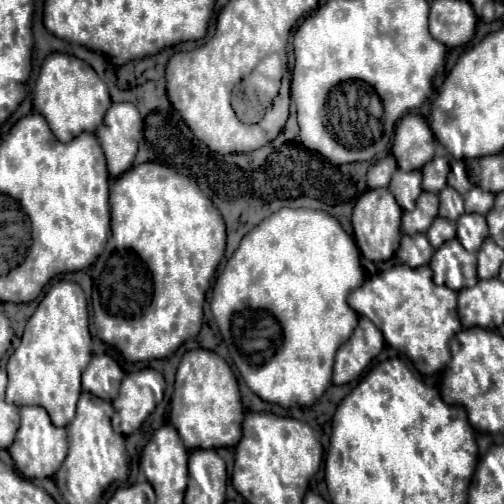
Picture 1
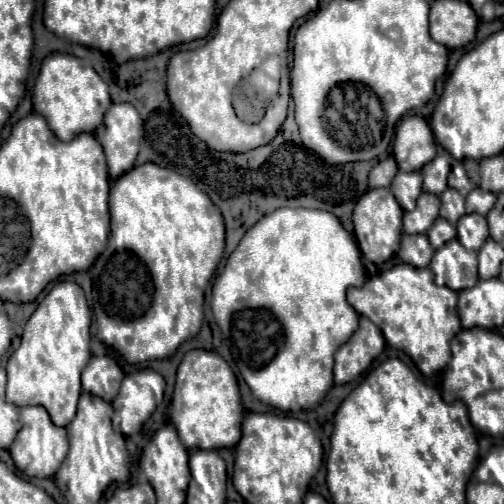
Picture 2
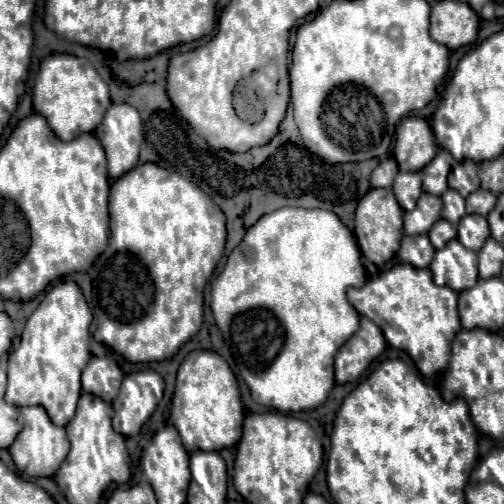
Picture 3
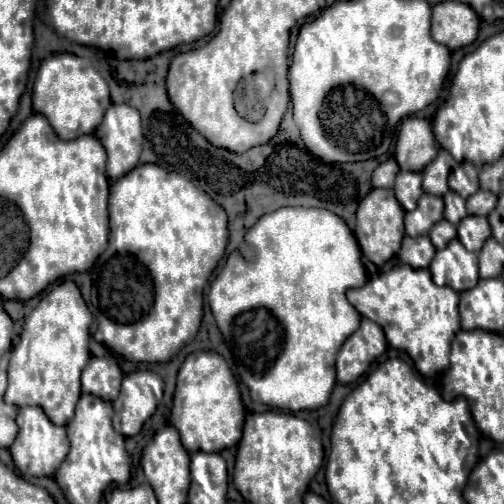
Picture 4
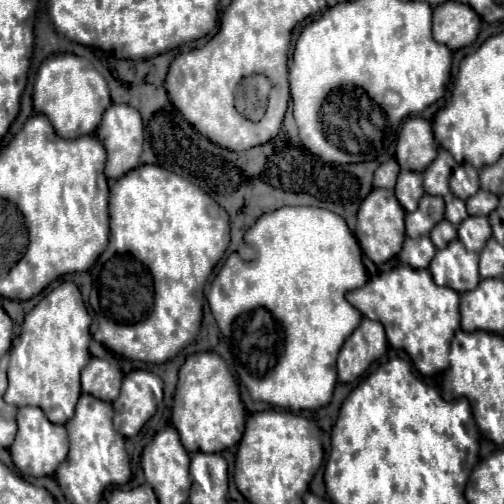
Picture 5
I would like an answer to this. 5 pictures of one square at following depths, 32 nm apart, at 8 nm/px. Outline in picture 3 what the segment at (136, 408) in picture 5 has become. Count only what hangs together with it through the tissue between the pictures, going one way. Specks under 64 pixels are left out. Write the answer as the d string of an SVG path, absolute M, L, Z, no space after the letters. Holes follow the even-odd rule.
M153 370L125 375L120 394L112 402L114 412L122 420L122 434L134 436L142 424L152 416L163 397L163 379Z

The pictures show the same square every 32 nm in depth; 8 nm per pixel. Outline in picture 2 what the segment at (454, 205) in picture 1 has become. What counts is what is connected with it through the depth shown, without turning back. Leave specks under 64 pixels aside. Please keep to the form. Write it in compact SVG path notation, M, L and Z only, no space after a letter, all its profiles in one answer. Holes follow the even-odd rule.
M446 188L440 194L440 216L446 218L448 222L456 224L460 216L464 216L464 198L454 190L454 188Z

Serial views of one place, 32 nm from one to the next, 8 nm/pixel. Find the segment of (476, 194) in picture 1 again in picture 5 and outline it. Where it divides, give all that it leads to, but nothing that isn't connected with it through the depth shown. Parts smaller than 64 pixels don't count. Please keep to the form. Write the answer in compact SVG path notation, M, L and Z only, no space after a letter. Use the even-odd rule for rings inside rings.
M478 190L476 196L470 196L466 200L466 206L468 206L470 216L488 216L498 206L498 196L492 192Z

